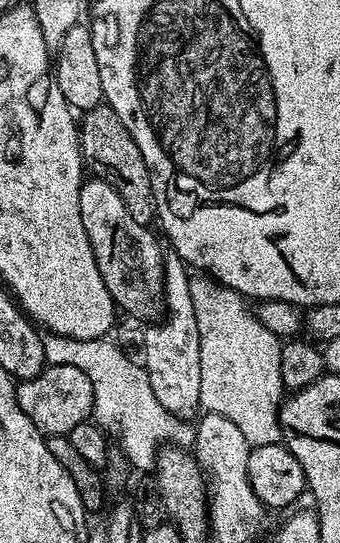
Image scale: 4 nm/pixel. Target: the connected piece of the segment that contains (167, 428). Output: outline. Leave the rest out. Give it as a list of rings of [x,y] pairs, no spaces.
[[[46,332],[42,341],[47,365],[71,364],[76,366],[76,370],[84,370],[84,374],[88,374],[94,395],[93,419],[111,437],[118,436],[118,444],[122,447],[119,448],[121,455],[135,469],[153,469],[156,453],[163,446],[193,445],[194,428],[180,417],[168,414],[168,410],[156,402],[156,394],[152,394],[145,367],[139,361],[137,364],[136,361],[129,360],[113,344],[113,339],[77,340],[55,332]]]

